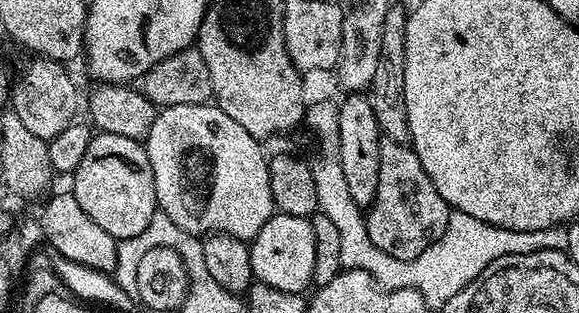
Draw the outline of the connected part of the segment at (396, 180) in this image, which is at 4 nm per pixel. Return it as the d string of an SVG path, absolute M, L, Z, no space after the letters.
M383 139L379 148L381 169L377 176L377 197L365 215L369 241L381 249L381 253L389 253L389 257L409 261L425 253L425 249L445 233L452 208L447 206L445 197L437 193L437 185L429 181L429 173L425 173L425 165L421 165L421 157L417 157L414 147Z

